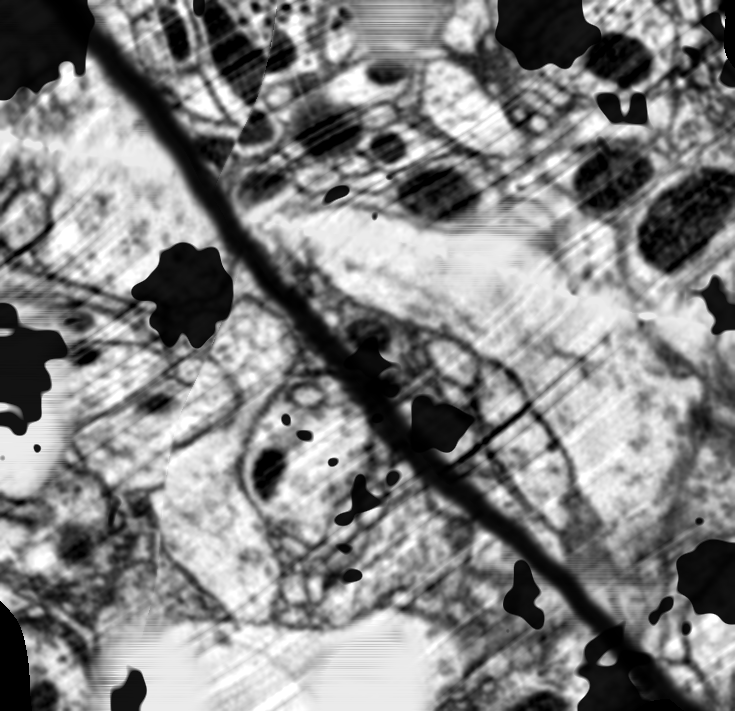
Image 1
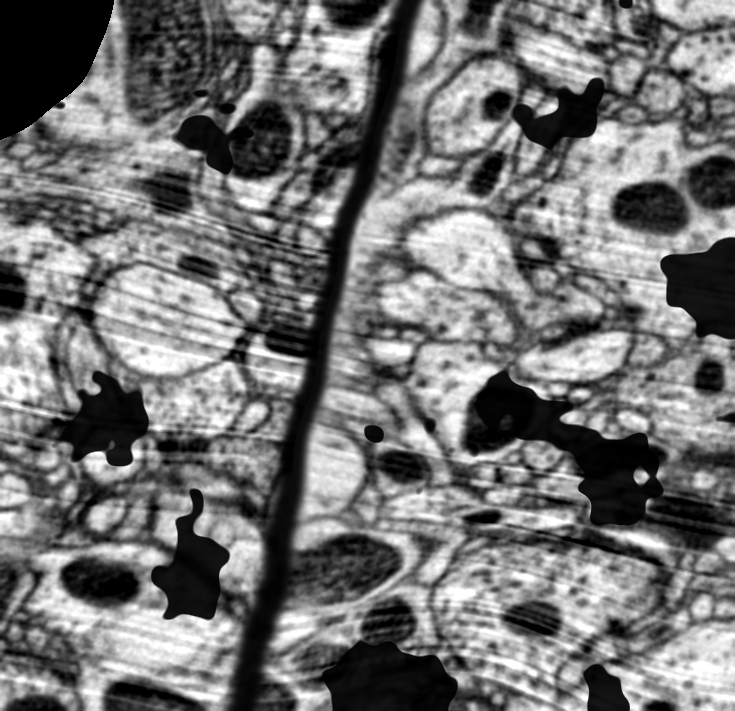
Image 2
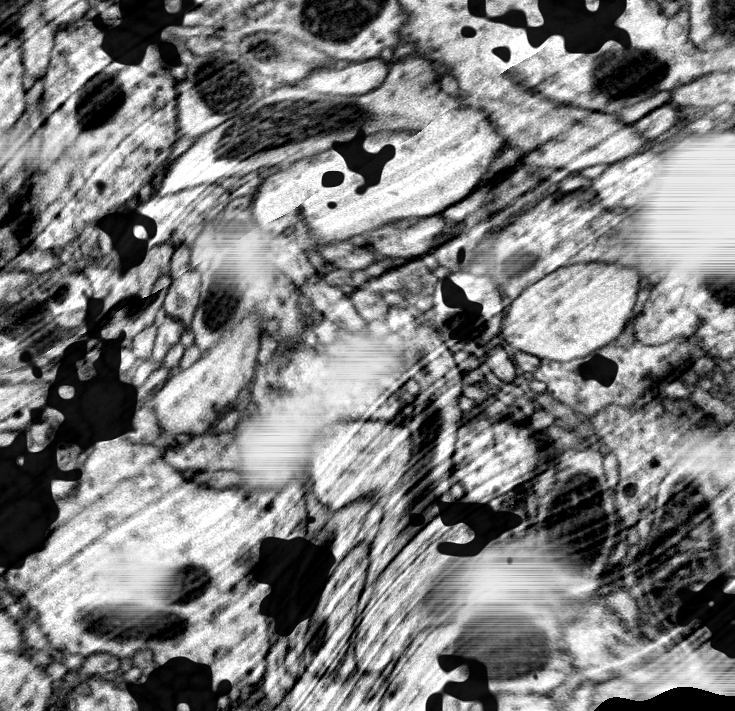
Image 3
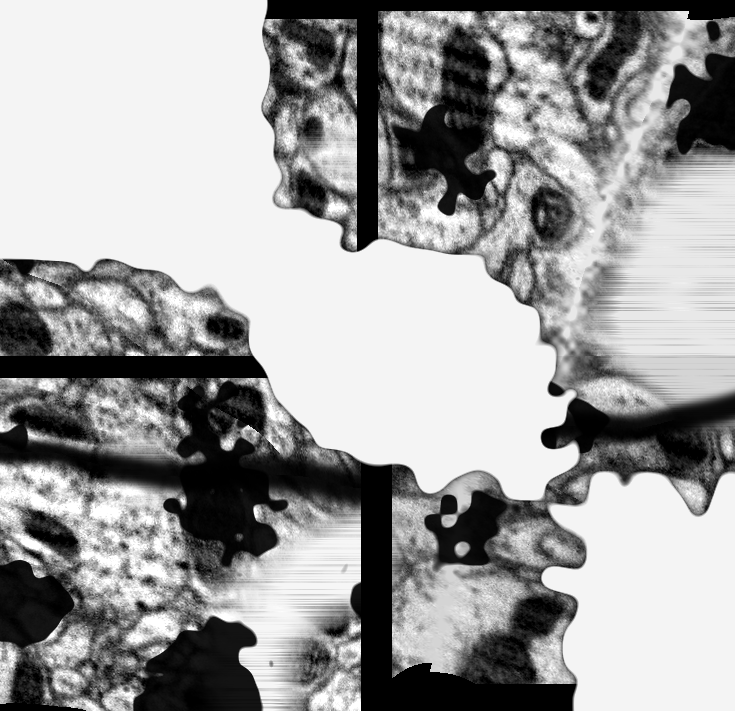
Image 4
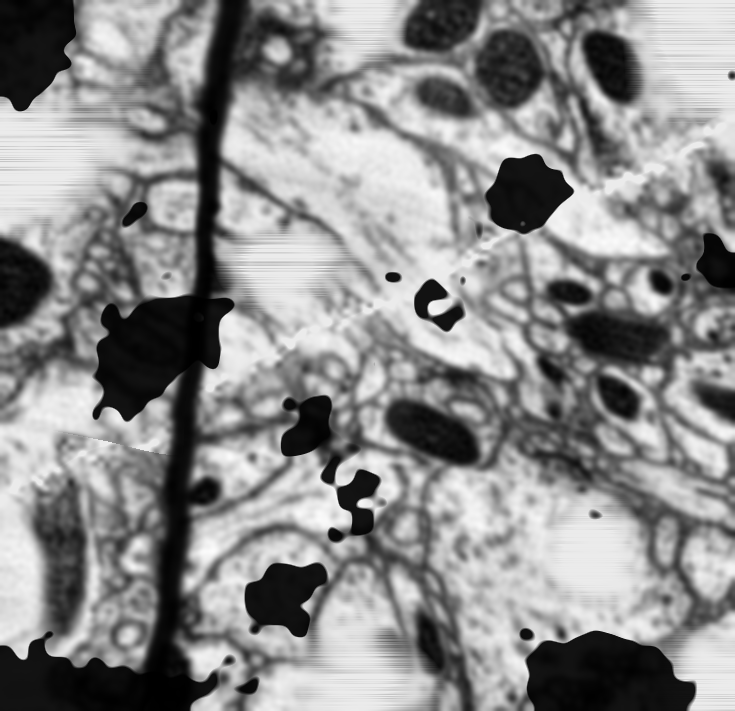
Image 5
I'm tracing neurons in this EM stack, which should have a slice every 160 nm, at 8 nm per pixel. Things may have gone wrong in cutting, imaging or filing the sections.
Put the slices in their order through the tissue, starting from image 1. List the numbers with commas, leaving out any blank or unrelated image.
1, 5, 3, 2, 4

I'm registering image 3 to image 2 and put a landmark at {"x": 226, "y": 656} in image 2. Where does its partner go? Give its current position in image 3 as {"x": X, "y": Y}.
{"x": 458, "y": 52}

